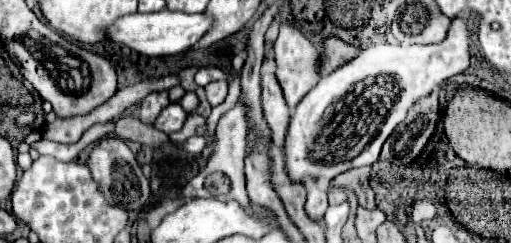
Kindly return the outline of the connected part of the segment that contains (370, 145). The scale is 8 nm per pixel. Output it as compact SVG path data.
M456 18L452 20L448 36L442 40L442 44L370 44L354 60L320 78L320 82L298 102L290 114L290 126L284 142L284 160L290 180L300 184L304 178L334 178L350 168L374 164L380 156L382 144L394 132L398 122L406 118L406 112L414 100L430 94L434 86L462 74L470 66L468 50L468 26L464 20Z

